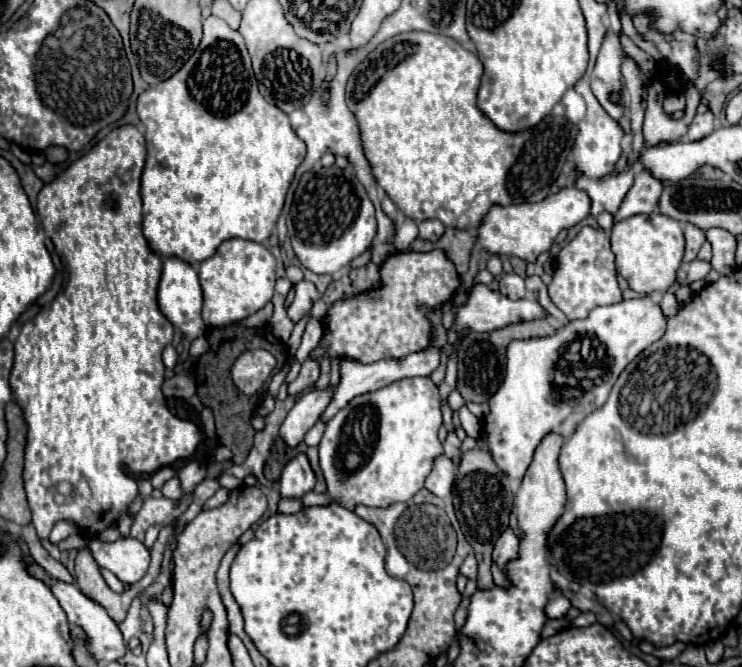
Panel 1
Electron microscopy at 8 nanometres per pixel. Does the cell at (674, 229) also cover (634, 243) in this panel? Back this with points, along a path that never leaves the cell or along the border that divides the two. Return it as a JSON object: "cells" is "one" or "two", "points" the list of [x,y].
{"cells":"one","points":[[671,229]]}

